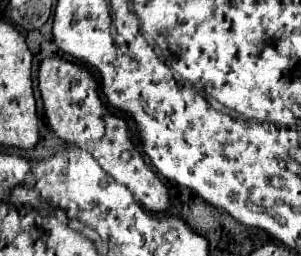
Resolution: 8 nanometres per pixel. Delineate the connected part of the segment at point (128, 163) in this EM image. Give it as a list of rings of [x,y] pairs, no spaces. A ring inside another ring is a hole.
[[[50,57],[42,61],[38,79],[40,79],[38,87],[46,109],[46,119],[54,129],[54,133],[60,139],[64,139],[68,145],[76,145],[92,153],[92,157],[100,163],[100,167],[116,181],[126,185],[148,211],[154,211],[154,213],[166,211],[170,205],[166,185],[144,163],[136,143],[132,141],[126,121],[120,115],[112,115],[104,107],[100,99],[100,85],[92,69],[86,65],[66,61],[62,57]],[[124,153],[128,153],[130,157],[124,159],[122,157]]]

